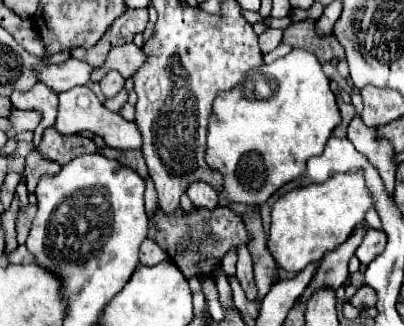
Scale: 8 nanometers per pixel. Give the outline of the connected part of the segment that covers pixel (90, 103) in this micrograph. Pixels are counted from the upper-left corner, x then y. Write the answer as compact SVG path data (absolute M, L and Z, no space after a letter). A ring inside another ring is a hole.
M74 87L66 93L60 93L60 105L58 105L58 117L54 121L54 129L64 135L74 135L74 133L84 133L90 131L94 135L100 135L106 145L116 147L116 149L140 149L142 147L142 137L136 127L136 123L126 121L118 113L110 113L100 99L92 93L90 87Z

